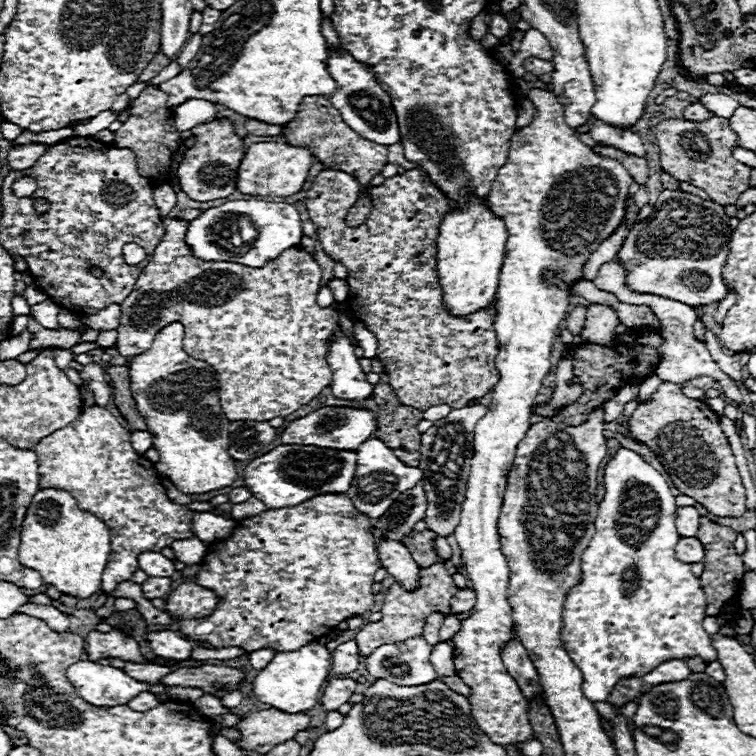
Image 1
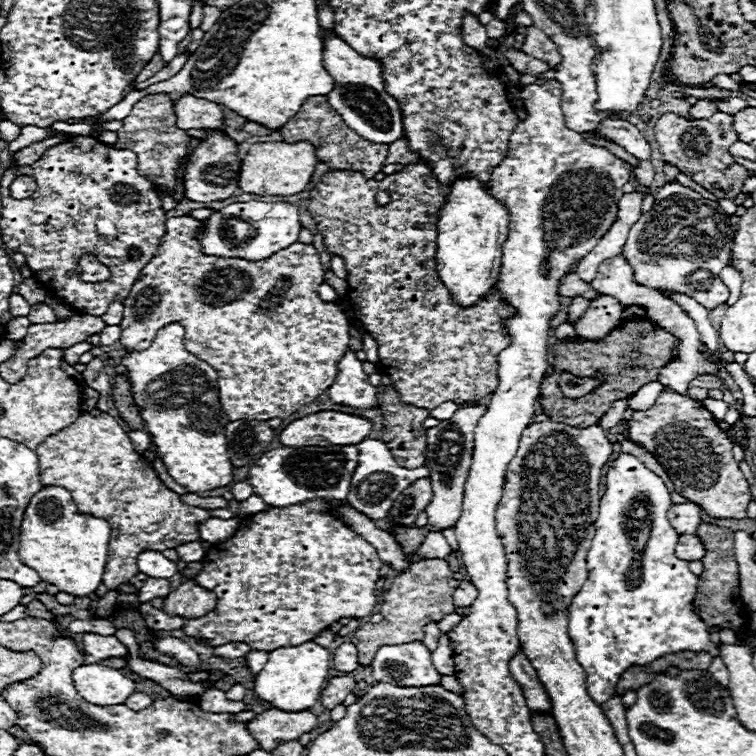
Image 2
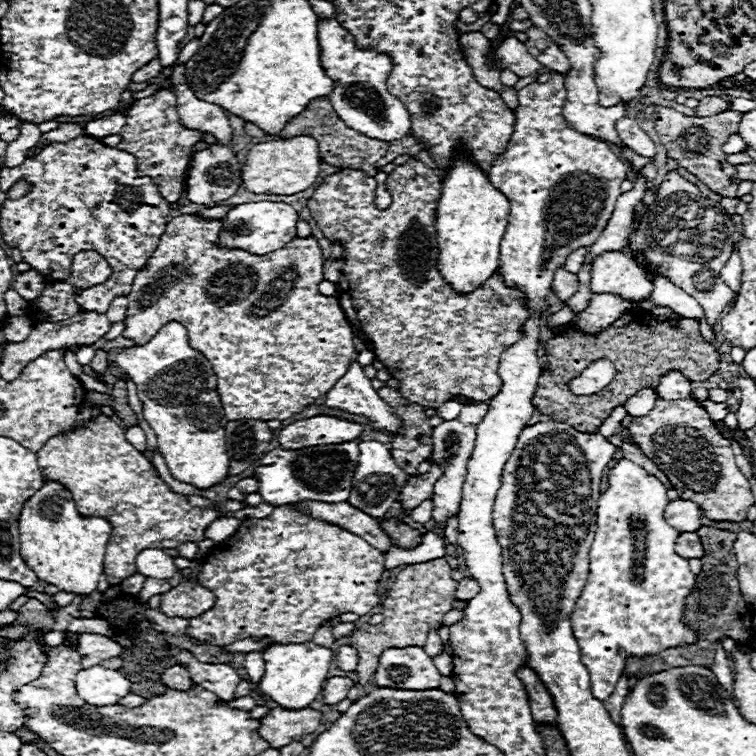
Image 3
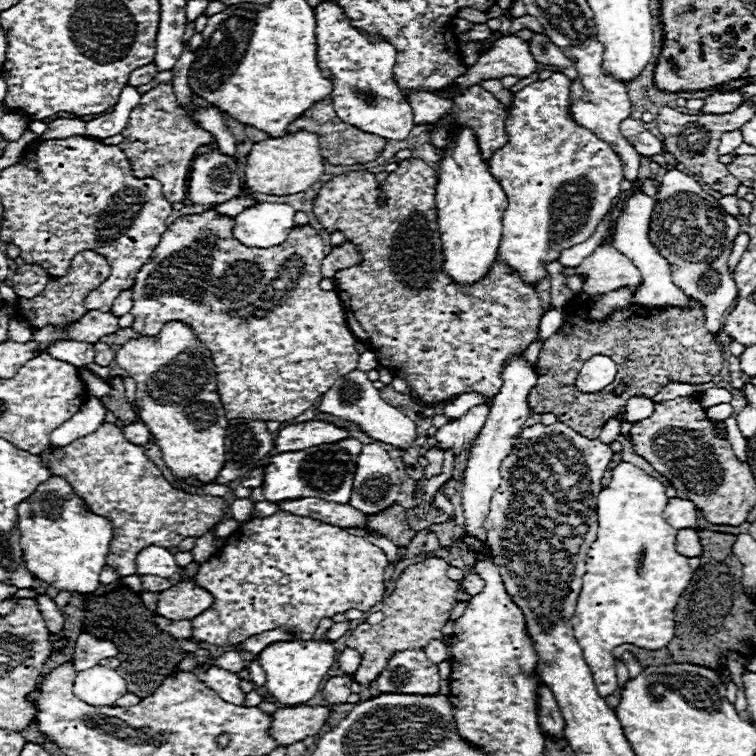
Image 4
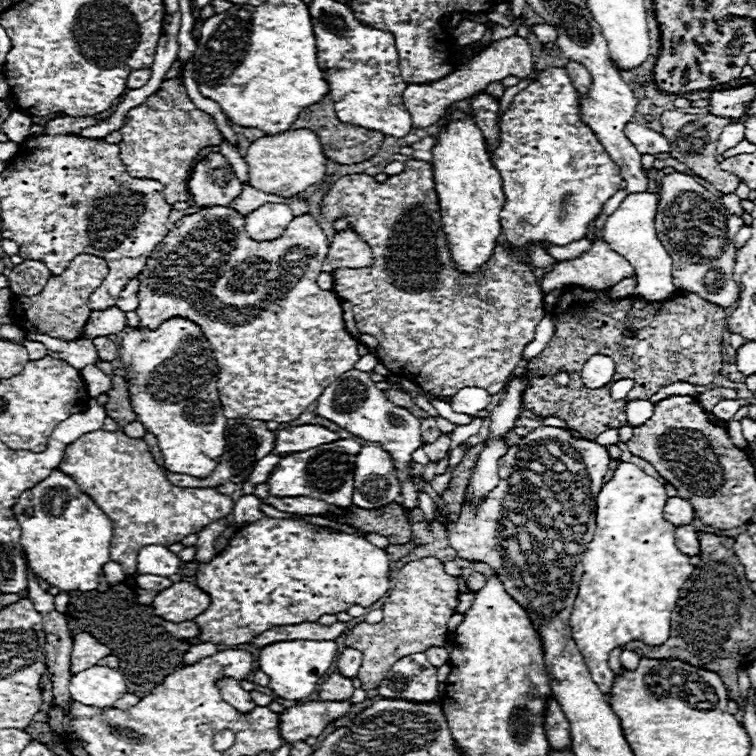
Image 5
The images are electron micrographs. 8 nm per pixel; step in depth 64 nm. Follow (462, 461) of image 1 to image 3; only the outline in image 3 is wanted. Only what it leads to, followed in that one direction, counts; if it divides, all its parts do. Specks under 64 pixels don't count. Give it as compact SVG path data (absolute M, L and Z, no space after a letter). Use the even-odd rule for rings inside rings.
M476 402L476 404L468 404L460 410L460 416L456 416L454 420L442 422L440 426L432 428L432 456L430 462L438 464L444 474L434 482L434 510L432 510L432 518L436 522L448 522L452 516L456 516L460 512L460 500L462 500L462 486L466 480L466 464L472 456L472 448L474 448L474 438L476 438L476 426L480 424L480 420L486 416L488 412L488 404L484 402Z

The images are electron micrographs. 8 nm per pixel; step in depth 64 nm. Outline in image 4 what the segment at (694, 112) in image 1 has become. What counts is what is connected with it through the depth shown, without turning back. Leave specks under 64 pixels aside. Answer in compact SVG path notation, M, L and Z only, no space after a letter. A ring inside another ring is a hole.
M716 92L708 98L704 98L704 106L702 106L702 114L708 114L708 112L732 112L736 110L740 104L742 104L742 94L738 92Z

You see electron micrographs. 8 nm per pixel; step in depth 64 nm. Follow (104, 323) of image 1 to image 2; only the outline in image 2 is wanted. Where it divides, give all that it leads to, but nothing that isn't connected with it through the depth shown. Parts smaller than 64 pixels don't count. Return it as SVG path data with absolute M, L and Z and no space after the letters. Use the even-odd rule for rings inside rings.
M114 302L114 304L106 310L106 314L102 314L102 320L106 322L106 326L120 324L120 320L122 320L122 310L124 310L122 302Z

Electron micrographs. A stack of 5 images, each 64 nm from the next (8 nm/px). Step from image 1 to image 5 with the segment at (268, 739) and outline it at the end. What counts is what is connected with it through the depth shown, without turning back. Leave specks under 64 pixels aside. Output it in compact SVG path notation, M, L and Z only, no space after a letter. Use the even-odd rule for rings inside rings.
M306 702L286 708L278 714L280 718L280 736L284 744L306 740L308 736L320 736L320 732L336 718L344 716L350 706L346 702Z

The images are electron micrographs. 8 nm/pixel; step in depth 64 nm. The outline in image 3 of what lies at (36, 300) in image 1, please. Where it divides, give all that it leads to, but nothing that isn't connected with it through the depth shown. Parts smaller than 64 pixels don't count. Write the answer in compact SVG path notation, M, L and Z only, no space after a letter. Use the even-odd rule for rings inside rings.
M36 270L22 272L22 274L18 274L16 280L12 282L12 288L14 288L24 300L28 300L28 302L30 302L30 300L36 300L36 298L42 294L44 286L46 286L46 280L44 280L44 276L42 276L40 272L36 272Z

